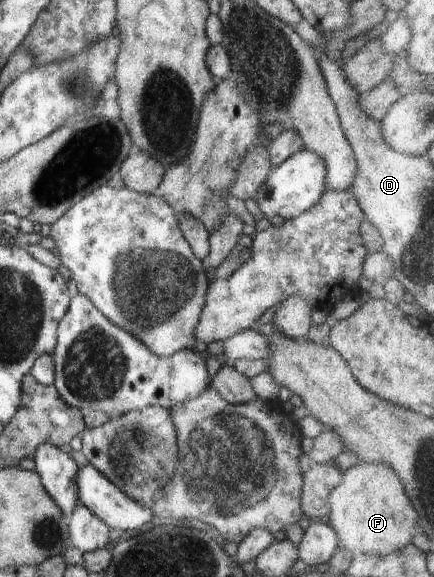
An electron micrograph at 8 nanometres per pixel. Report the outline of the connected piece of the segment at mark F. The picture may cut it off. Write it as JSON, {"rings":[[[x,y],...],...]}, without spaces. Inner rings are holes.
{"rings":[[[359,462],[353,468],[341,473],[340,483],[331,490],[329,494],[329,514],[327,518],[331,520],[327,524],[337,532],[340,546],[343,546],[352,556],[359,554],[389,554],[403,550],[411,545],[414,536],[411,536],[411,528],[417,524],[417,514],[411,510],[411,502],[407,500],[403,486],[397,478],[397,474],[383,466],[383,464],[373,464],[373,462]]]}

